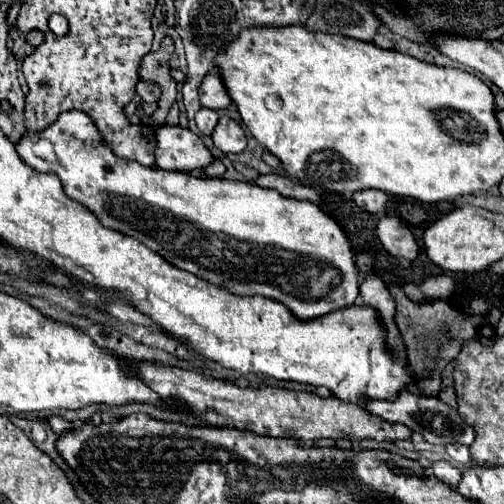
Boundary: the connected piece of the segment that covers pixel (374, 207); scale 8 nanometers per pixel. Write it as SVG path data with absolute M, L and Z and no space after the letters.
M359 190L353 194L353 202L371 214L377 214L385 210L387 194L381 190Z

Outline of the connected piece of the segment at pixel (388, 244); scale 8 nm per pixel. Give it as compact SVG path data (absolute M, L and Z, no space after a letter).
M393 216L381 218L377 224L377 238L385 246L385 250L395 258L411 260L411 256L419 254L419 246L411 234L411 230Z

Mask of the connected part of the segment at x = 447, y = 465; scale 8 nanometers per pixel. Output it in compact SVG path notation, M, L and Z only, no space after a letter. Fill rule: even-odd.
M447 460L433 462L433 474L435 474L441 482L445 482L445 484L449 484L449 486L457 486L459 480L461 480L461 470L459 470L457 466L453 466L451 462L447 462Z

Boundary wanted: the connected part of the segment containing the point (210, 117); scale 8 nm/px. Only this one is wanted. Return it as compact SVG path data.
M201 108L197 114L195 114L195 122L197 122L197 128L201 134L211 134L213 128L217 126L217 120L219 120L219 114L215 110L207 110L207 108Z

